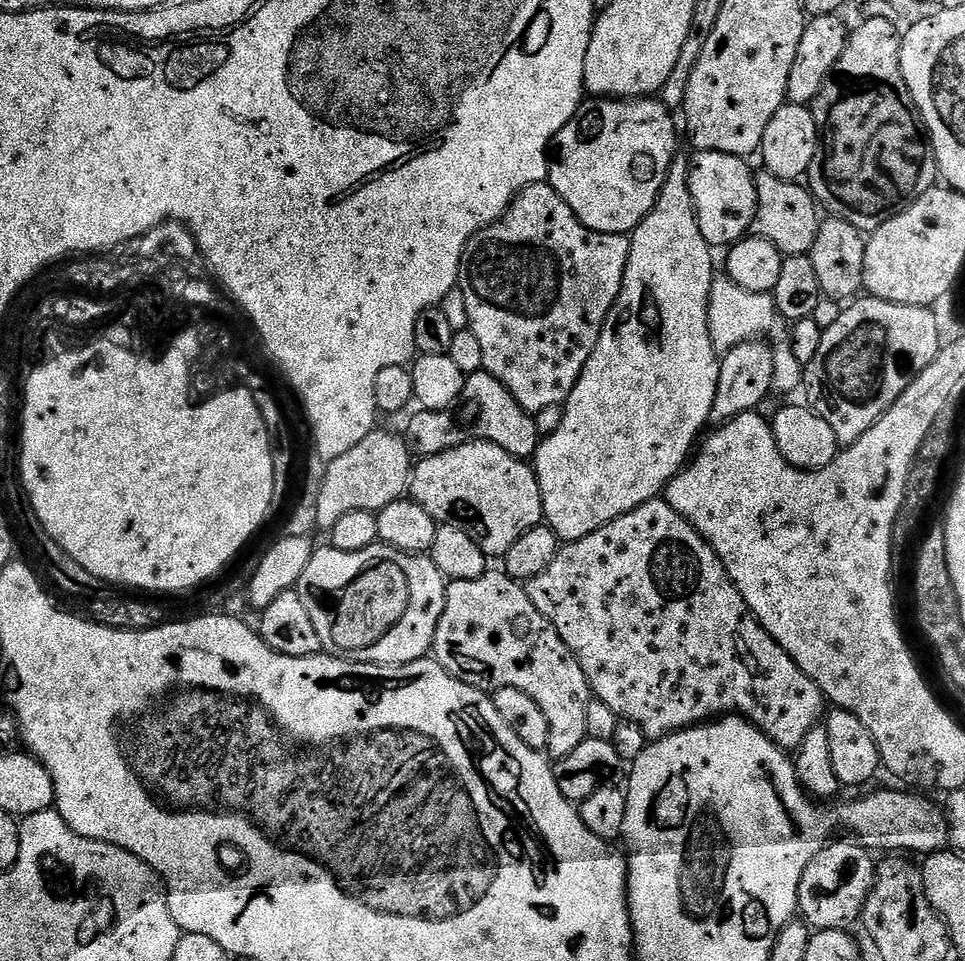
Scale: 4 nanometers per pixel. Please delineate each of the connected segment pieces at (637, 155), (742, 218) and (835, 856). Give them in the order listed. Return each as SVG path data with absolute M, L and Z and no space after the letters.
M656 98L585 99L574 118L570 118L556 135L550 152L547 184L590 230L619 236L632 233L642 218L650 214L662 190L662 182L666 182L666 174L678 155L676 124L672 116L670 109Z
M696 152L691 157L688 170L690 198L698 218L698 230L702 230L702 238L706 238L714 250L724 250L737 244L752 229L758 196L756 178L753 169L748 169L748 164L749 161L743 156L721 152Z
M855 839L834 840L825 843L820 852L812 857L810 866L806 866L796 885L799 915L809 928L822 932L851 929L851 924L863 917L864 907L876 881L877 861L872 860L873 853L863 843Z

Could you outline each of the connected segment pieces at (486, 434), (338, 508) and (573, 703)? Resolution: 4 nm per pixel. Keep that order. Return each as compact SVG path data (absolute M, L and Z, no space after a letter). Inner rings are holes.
M481 370L465 379L455 412L456 417L452 417L453 413L448 410L428 412L426 418L429 424L424 424L420 416L414 417L408 424L408 432L406 431L407 443L415 451L417 448L421 457L433 456L442 454L448 448L455 448L457 444L465 443L464 432L469 432L469 437L485 440L494 446L502 446L506 454L514 454L521 458L535 457L536 447L542 439L536 429L535 415L522 410L514 394L510 394L510 390L506 390L506 386L502 386L502 382L498 382L498 378L494 378L489 372Z
M373 430L358 442L358 446L346 450L338 458L327 461L326 478L322 478L322 491L318 493L318 506L314 523L324 530L331 530L342 514L353 510L381 512L386 506L401 499L409 491L414 460L408 457L409 445L403 435Z
M489 570L482 574L482 578L451 581L444 593L444 609L432 647L435 660L451 676L459 680L469 680L481 692L491 694L498 688L513 688L522 690L522 694L530 694L530 698L538 702L542 714L546 714L546 722L550 722L550 742L546 752L553 761L566 758L566 754L578 750L578 746L582 746L582 742L589 739L586 730L586 706L593 699L593 694L586 674L582 674L578 658L570 654L558 630L554 630L554 626L541 614L538 606L530 602L527 587L521 581L513 580L507 572ZM468 660L476 660L469 672Z

